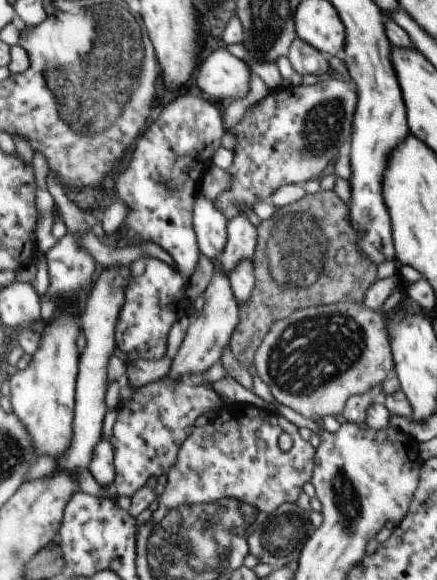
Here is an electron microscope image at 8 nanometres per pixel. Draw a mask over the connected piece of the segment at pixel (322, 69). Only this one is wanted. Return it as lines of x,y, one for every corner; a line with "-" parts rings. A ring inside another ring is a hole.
299,37
291,43
287,58
291,62
293,70
303,77
307,75
325,77
331,74
330,57
323,52
319,52
319,50
315,50

